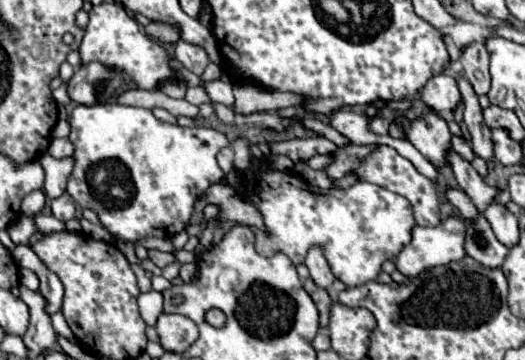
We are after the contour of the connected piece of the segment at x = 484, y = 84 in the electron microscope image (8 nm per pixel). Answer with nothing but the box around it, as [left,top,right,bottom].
[460,43,490,95]

